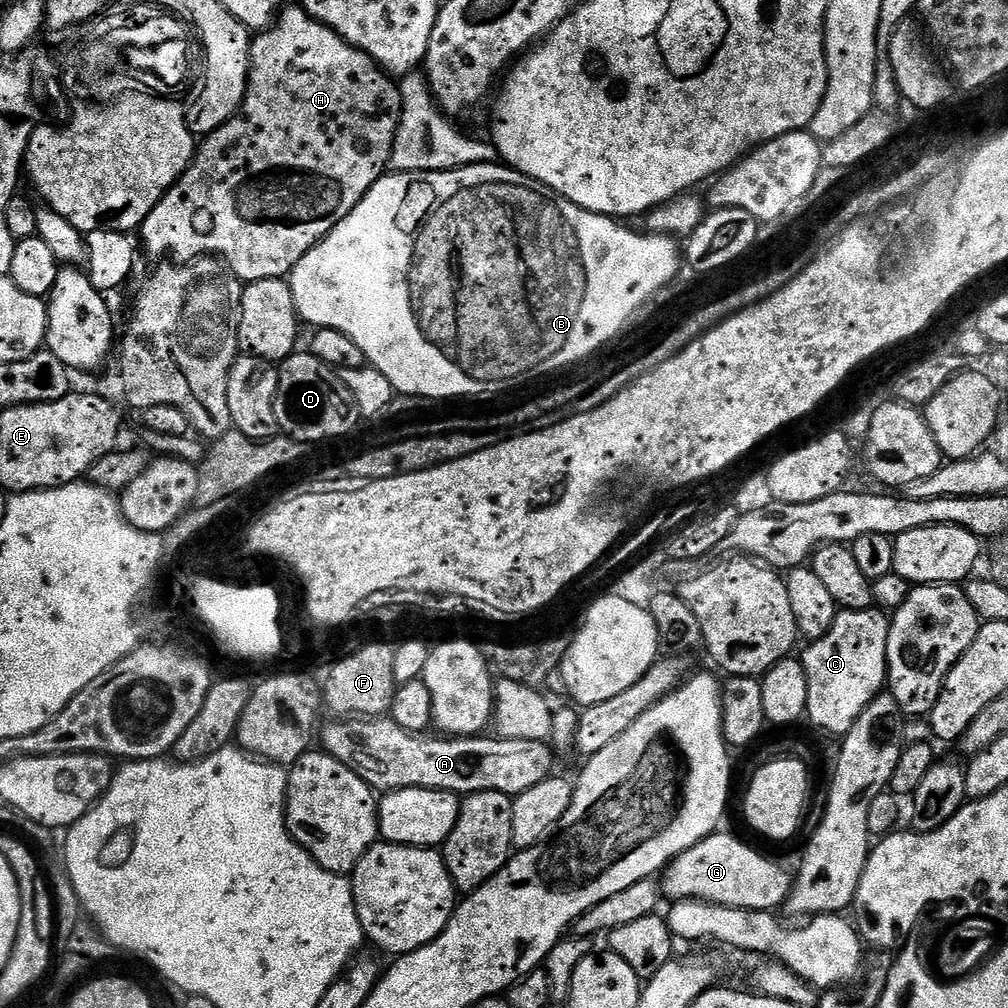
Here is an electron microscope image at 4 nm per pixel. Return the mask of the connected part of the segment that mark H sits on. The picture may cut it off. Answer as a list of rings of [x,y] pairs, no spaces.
[[[287,8],[279,13],[271,28],[263,29],[252,41],[252,49],[248,55],[248,85],[239,112],[231,116],[221,128],[199,141],[196,155],[192,157],[188,169],[178,178],[178,182],[174,182],[174,186],[170,186],[168,193],[160,199],[158,206],[154,206],[154,210],[150,210],[150,214],[140,225],[138,236],[142,241],[143,251],[145,248],[152,256],[164,256],[160,258],[167,258],[178,264],[190,264],[201,258],[219,258],[224,267],[241,282],[266,278],[278,280],[291,274],[301,258],[315,244],[324,240],[326,234],[330,234],[330,230],[334,230],[334,226],[342,222],[342,218],[349,216],[354,206],[358,206],[358,202],[362,202],[362,198],[374,186],[374,182],[378,182],[389,171],[402,110],[397,81],[362,50],[358,50],[353,44],[347,44],[333,28],[328,28],[309,16],[305,8]]]

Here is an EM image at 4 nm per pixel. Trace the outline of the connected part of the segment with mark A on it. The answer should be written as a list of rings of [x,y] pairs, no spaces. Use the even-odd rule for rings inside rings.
[[[332,718],[329,724],[319,729],[318,740],[323,751],[330,753],[342,762],[358,778],[362,778],[377,793],[393,792],[399,788],[421,788],[422,790],[442,790],[454,792],[463,798],[471,792],[501,792],[513,798],[520,796],[530,786],[553,775],[551,743],[542,740],[523,740],[522,738],[497,738],[495,735],[454,736],[441,738],[439,735],[407,732],[391,718]]]

